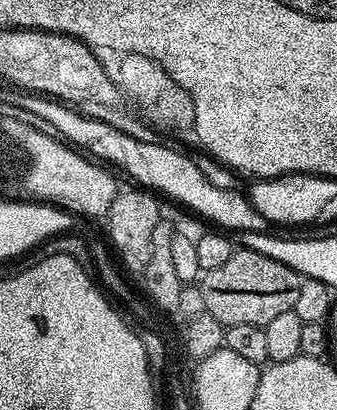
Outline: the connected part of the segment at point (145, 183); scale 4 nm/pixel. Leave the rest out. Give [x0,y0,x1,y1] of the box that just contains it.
[18,92,268,234]

